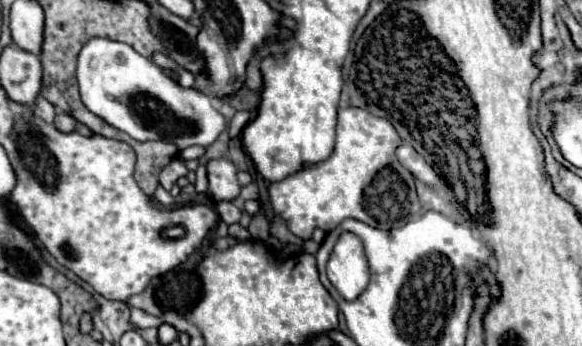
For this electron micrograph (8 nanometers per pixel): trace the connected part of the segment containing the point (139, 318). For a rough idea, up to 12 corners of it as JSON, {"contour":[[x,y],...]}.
{"contour":[[131,309],[137,328],[159,327],[163,319]]}

